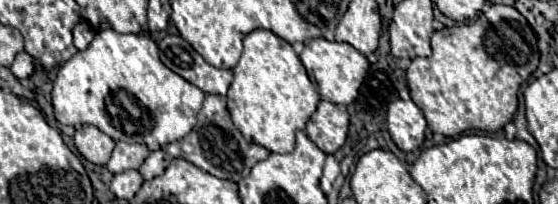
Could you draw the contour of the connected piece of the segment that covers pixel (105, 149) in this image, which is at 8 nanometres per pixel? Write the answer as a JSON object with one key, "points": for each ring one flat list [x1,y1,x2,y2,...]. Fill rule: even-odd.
{"points":[[79,125,73,141,77,151,95,165,105,165,115,147,115,141,93,125]]}

